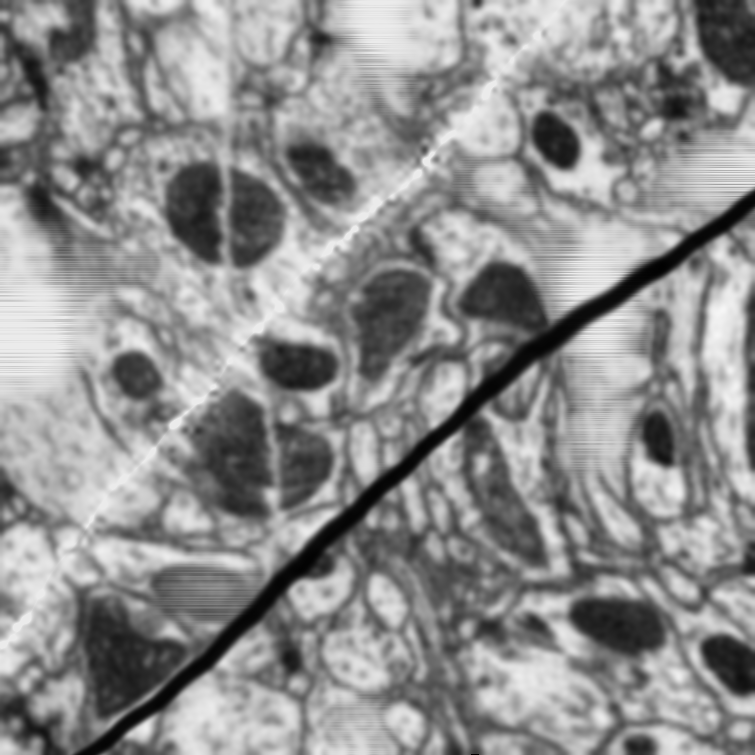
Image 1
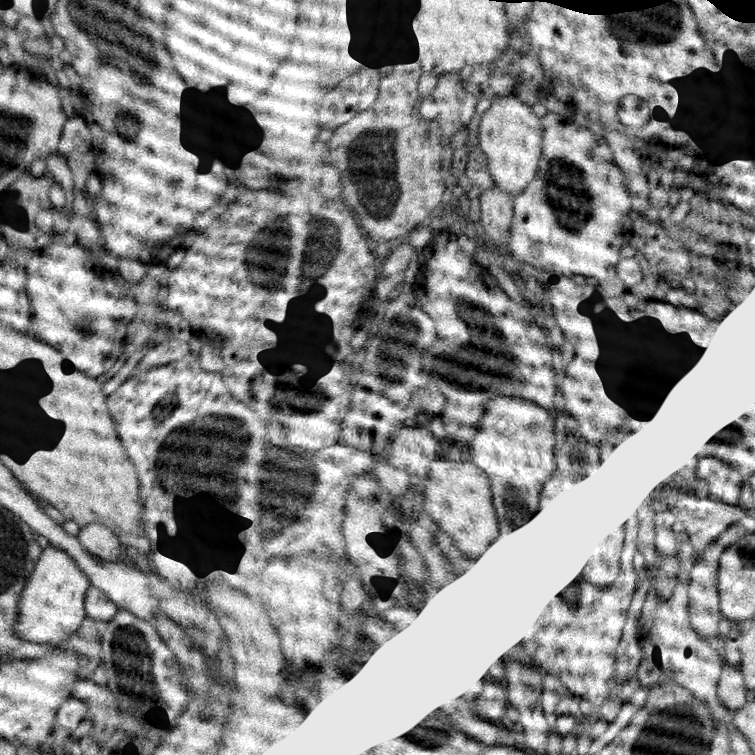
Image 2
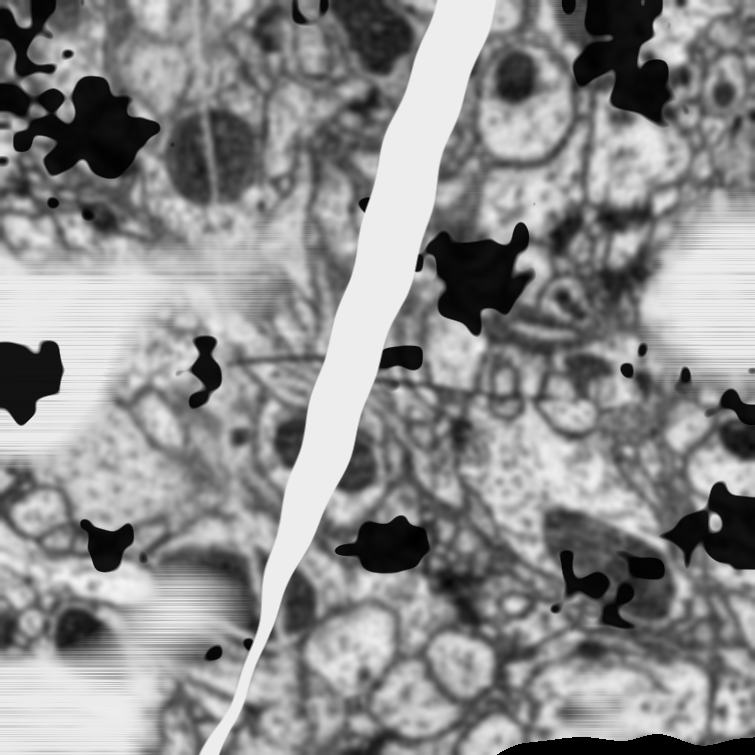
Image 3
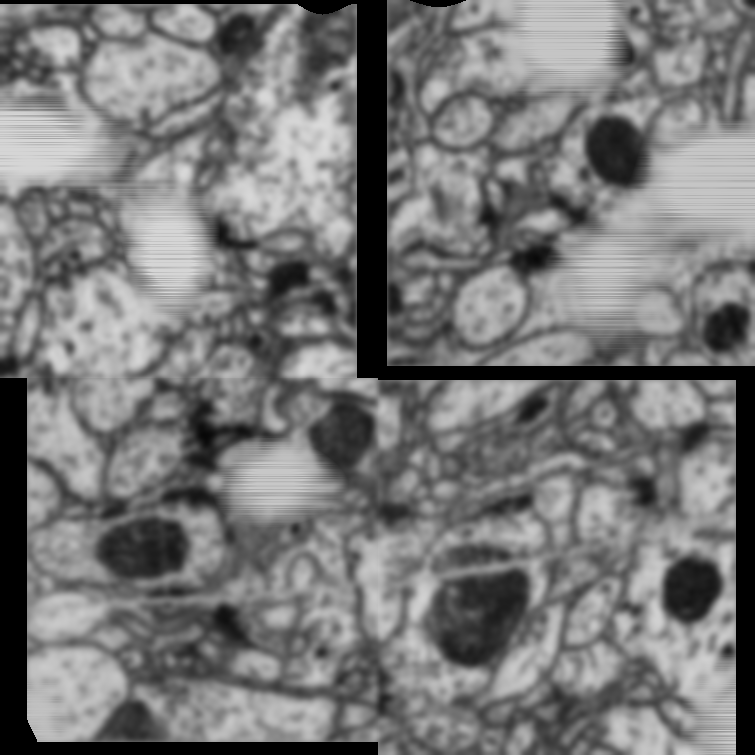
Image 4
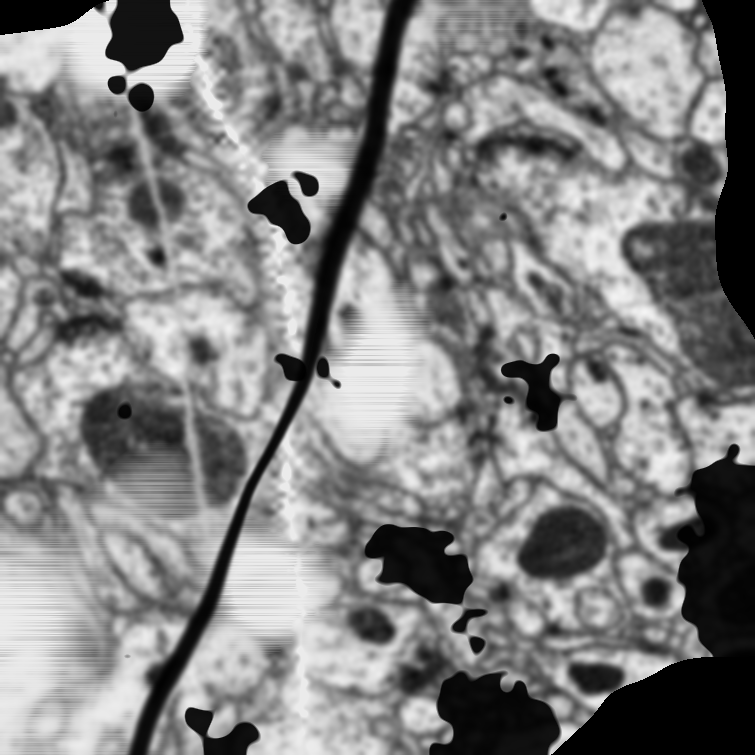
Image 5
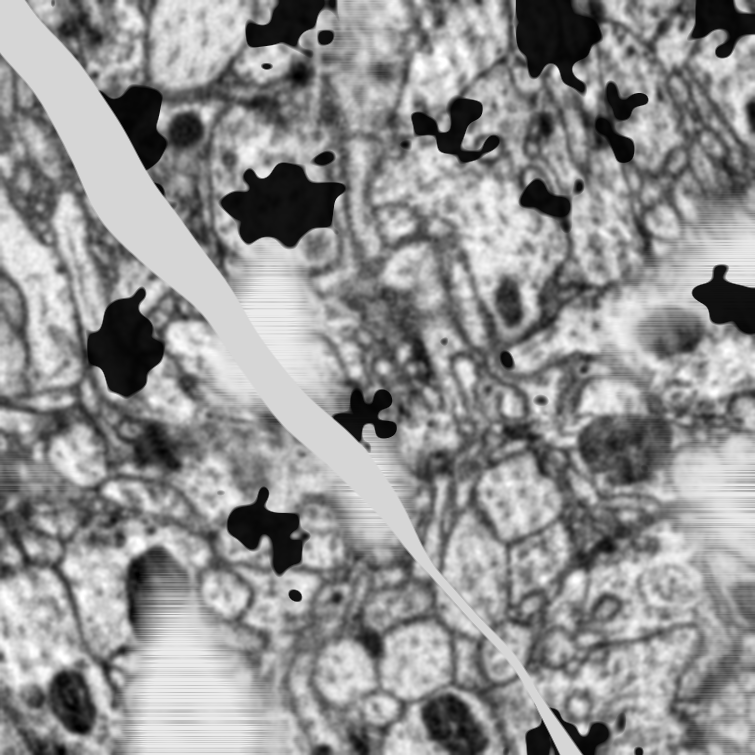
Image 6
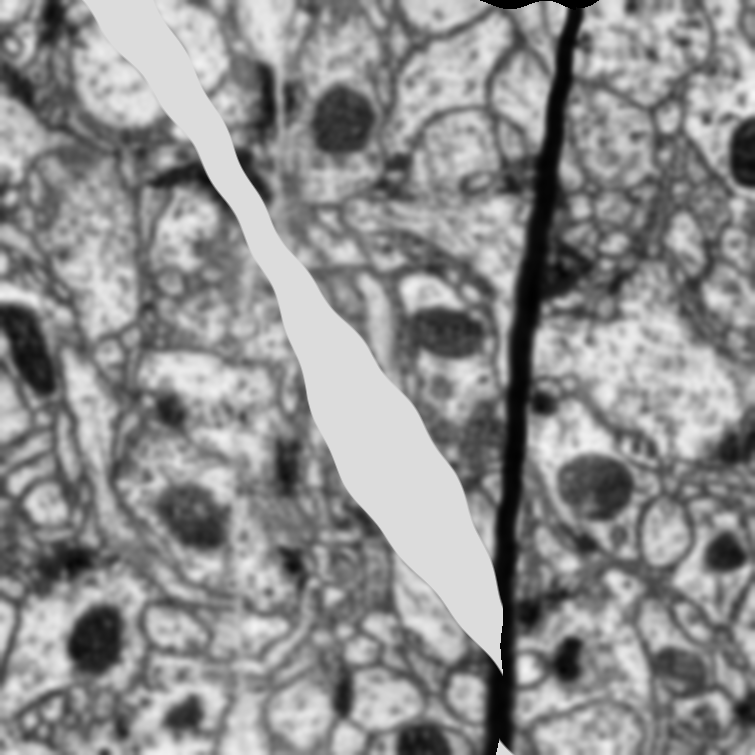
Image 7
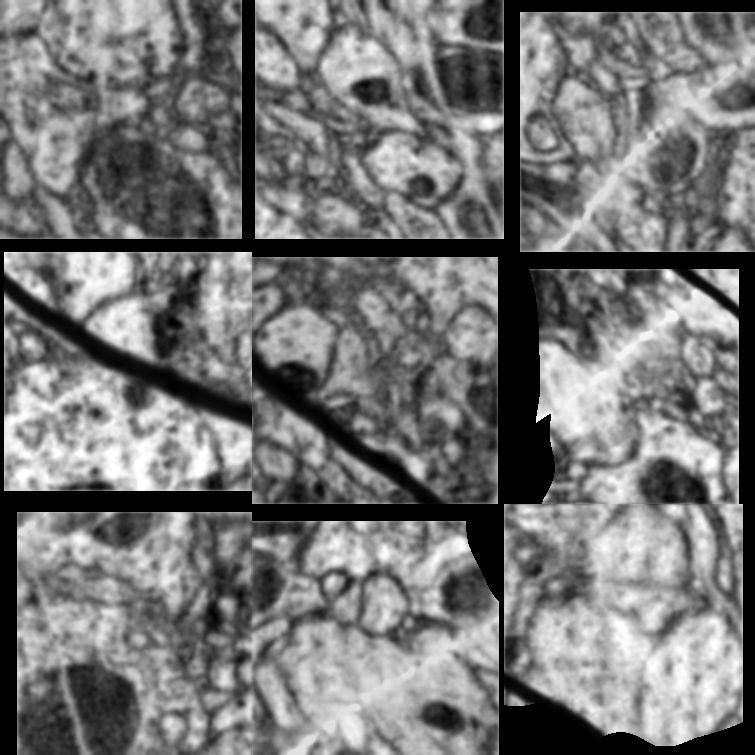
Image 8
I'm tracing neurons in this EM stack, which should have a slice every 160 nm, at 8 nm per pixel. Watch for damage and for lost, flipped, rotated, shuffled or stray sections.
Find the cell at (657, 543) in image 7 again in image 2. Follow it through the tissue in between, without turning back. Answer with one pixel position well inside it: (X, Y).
(745, 582)

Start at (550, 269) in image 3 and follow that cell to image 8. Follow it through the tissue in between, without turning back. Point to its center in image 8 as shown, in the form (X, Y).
(589, 232)

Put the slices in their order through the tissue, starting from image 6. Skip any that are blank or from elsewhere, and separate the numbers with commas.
6, 7, 4, 5, 2, 1, 8, 3

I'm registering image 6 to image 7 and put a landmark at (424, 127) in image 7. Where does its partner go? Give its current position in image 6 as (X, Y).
(460, 88)

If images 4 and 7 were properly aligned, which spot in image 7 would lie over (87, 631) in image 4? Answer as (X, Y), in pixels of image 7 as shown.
(246, 66)

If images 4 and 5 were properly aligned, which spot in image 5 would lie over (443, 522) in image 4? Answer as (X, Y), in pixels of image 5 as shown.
(250, 437)

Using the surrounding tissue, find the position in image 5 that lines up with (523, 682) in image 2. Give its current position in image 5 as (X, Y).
(375, 506)

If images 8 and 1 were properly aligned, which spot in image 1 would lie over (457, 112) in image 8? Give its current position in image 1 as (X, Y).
(257, 575)

